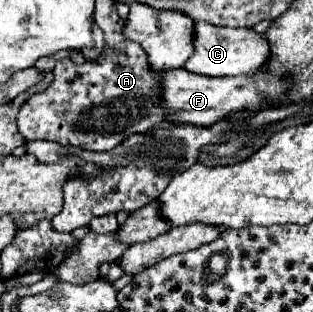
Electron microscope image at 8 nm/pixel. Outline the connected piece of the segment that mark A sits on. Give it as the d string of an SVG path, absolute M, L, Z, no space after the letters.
M128 41L122 49L106 45L104 53L84 65L76 65L68 57L56 63L52 85L32 95L18 111L18 129L24 139L54 141L86 151L110 151L126 137L166 121L166 113L160 105L160 77L158 71L148 67L144 49Z

